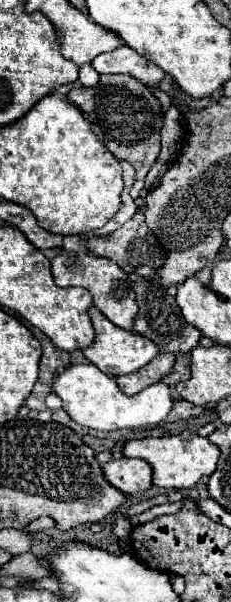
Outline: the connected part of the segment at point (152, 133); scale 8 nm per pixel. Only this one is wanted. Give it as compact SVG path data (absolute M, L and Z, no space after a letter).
M101 75L101 81L93 89L71 89L67 99L83 111L83 117L99 125L105 135L105 147L119 160L129 161L135 167L135 181L129 195L137 199L141 195L145 177L161 151L161 119L163 107L149 87L131 75Z

